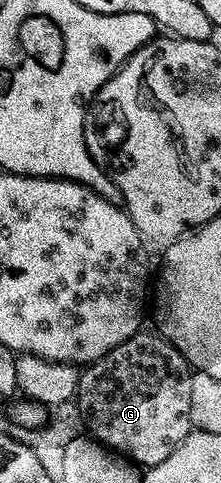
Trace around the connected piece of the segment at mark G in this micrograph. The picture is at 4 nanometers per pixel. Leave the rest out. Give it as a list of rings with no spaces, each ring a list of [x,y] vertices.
[[[135,334],[80,373],[75,398],[88,433],[140,467],[156,466],[193,428],[189,416],[190,375],[184,357],[159,335]]]

